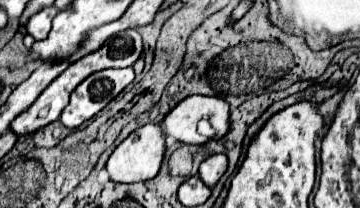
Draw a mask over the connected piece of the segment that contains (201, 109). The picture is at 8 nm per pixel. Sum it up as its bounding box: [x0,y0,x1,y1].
[161,96,229,144]

